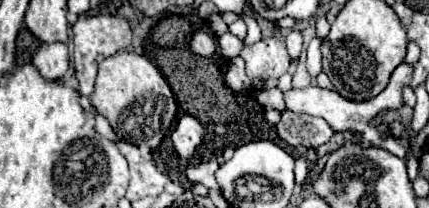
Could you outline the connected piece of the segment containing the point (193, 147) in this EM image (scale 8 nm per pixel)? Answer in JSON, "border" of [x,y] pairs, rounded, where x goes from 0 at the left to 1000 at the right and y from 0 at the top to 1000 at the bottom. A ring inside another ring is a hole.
{"border":[[[427,553],[403,639],[399,639],[399,668],[403,668],[403,697],[408,697],[408,726],[417,736],[422,764],[445,764],[455,755],[464,697],[469,697],[469,668],[473,668],[473,611],[469,591],[445,563],[445,553]]]}

